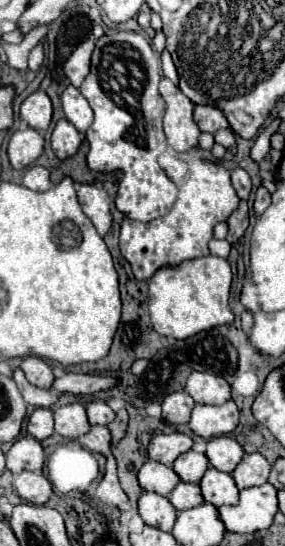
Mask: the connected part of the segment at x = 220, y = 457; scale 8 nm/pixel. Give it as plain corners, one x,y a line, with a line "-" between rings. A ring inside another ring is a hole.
219,436
219,438
211,438
207,442
205,454
213,468
217,468
221,472
233,472
233,468
241,462
245,452
237,440
229,438
229,436

